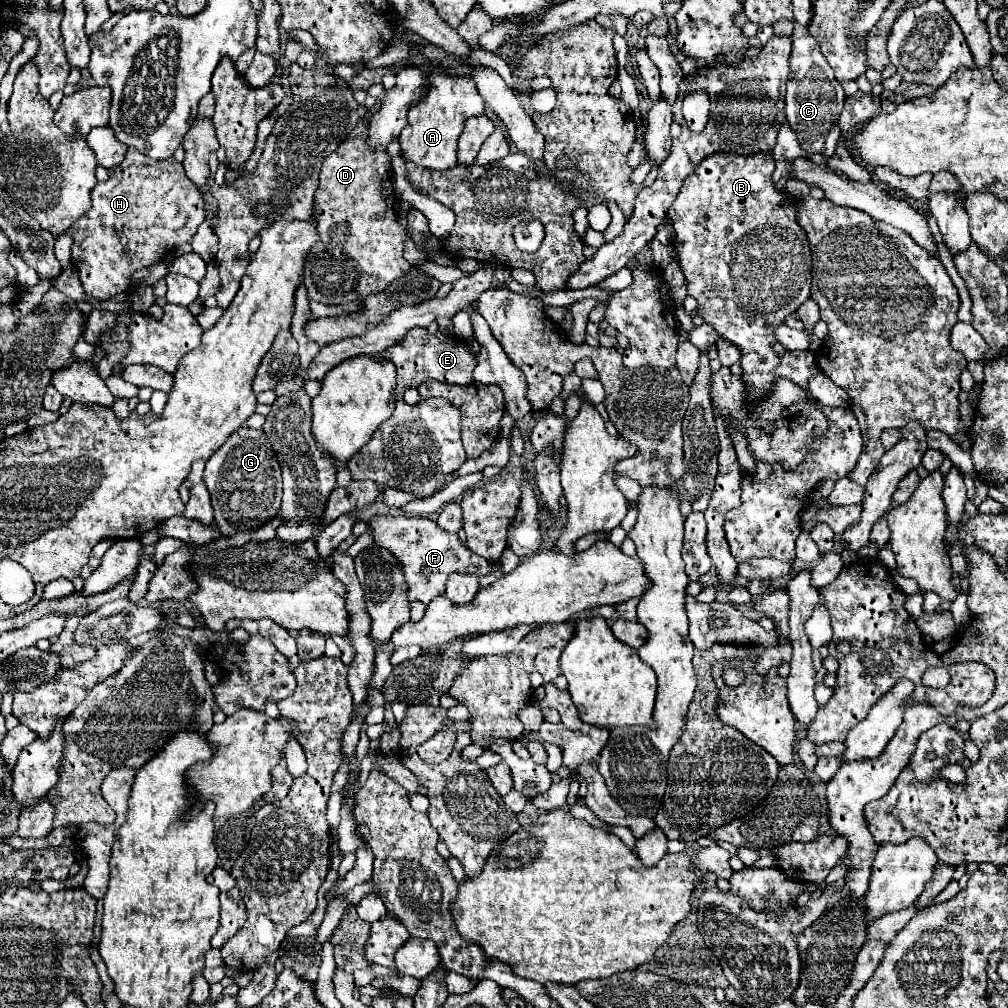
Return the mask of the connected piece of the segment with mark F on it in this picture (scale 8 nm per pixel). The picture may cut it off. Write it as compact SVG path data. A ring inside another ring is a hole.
M373 515L367 521L367 529L371 529L373 541L379 547L385 547L391 551L391 555L401 565L401 571L407 581L407 599L409 603L421 601L427 605L437 595L445 593L445 583L451 573L471 573L471 575L487 575L493 567L491 561L477 557L473 551L469 551L457 535L449 535L437 527L435 521L427 517L393 517L393 515Z

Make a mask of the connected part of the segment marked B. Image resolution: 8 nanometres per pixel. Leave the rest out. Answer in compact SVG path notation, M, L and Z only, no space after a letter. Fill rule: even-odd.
M725 151L707 155L693 175L685 179L677 199L667 211L675 229L673 249L685 273L689 295L699 303L697 313L719 333L719 337L727 339L741 351L741 381L745 383L745 409L749 411L773 393L777 379L789 379L795 385L809 389L809 379L819 373L815 353L789 351L775 337L775 329L785 321L785 317L795 313L799 305L809 299L811 251L805 231L801 231L795 219L797 199L775 189L771 181L773 171L775 163L761 159L761 155L745 157Z

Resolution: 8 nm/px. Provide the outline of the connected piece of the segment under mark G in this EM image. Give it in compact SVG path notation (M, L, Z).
M249 427L237 429L219 451L215 451L203 473L203 483L211 493L211 505L219 537L231 537L237 531L253 531L271 521L281 505L281 467L273 447L263 431Z

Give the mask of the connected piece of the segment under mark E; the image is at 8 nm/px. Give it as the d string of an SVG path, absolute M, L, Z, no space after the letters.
M413 327L413 331L409 331L409 335L401 343L383 351L379 359L393 361L397 367L397 389L395 389L397 399L403 399L405 389L419 387L429 379L451 385L469 385L473 383L473 367L477 365L475 357L469 353L467 345L461 339L457 339L455 335L445 335L441 331L431 335L423 327Z

